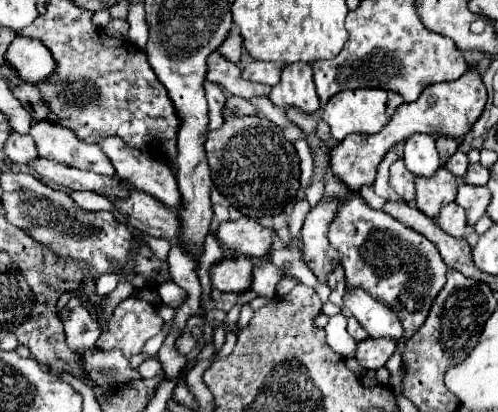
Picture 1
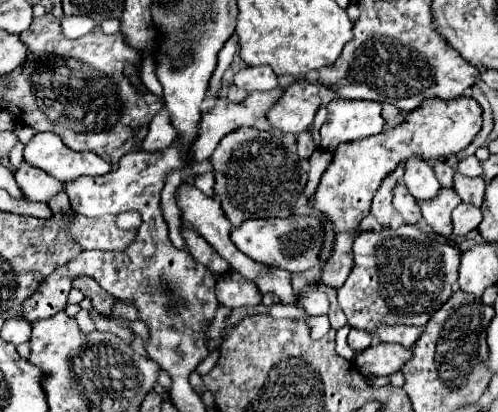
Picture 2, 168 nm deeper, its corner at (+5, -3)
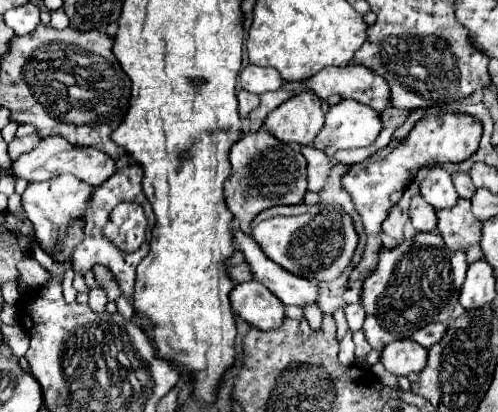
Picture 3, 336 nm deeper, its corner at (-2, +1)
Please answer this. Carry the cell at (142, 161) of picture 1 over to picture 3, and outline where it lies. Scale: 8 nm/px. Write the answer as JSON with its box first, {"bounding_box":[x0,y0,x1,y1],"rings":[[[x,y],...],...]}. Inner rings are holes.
{"bounding_box":[234,229,318,307],"rings":[[[234,229],[234,245],[242,251],[254,279],[266,285],[284,305],[300,307],[304,303],[316,303],[318,287],[314,285],[314,281],[292,275],[290,271],[284,271],[282,267],[276,267],[276,263],[272,263],[264,255],[264,251],[256,247],[256,241],[250,235],[242,233],[240,229]]]}

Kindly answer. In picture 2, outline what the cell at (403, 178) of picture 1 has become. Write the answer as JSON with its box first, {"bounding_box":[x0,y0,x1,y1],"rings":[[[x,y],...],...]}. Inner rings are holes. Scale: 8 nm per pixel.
{"bounding_box":[393,183,421,225],"rings":[[[401,183],[395,187],[393,205],[395,205],[395,209],[401,213],[403,223],[407,223],[407,225],[419,225],[419,223],[421,223],[419,203],[413,199],[413,195],[409,195],[407,187],[401,185]]]}

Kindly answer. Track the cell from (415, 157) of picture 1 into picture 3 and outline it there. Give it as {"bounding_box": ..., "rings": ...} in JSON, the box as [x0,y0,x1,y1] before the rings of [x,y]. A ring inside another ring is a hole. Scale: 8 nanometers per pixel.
{"bounding_box":[420,167,458,209],"rings":[[[432,167],[426,177],[420,181],[420,195],[434,207],[444,209],[452,207],[458,199],[458,193],[452,185],[450,173],[442,167]]]}

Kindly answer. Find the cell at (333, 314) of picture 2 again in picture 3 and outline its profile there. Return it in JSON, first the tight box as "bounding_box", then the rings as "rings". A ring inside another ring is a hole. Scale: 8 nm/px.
{"bounding_box":[346,305,364,331],"rings":[[[346,305],[346,319],[352,331],[360,329],[364,323],[364,309],[360,305]]]}

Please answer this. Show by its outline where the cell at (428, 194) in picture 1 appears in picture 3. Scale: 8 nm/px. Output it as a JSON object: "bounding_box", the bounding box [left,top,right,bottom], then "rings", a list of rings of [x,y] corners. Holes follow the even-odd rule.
{"bounding_box":[436,199,480,247],"rings":[[[458,199],[450,209],[436,211],[438,233],[444,237],[448,247],[470,247],[480,241],[480,221],[470,211],[470,199]]]}

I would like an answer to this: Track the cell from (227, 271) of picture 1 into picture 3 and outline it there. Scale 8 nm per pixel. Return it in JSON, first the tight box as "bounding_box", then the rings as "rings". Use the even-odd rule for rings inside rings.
{"bounding_box":[230,281,284,331],"rings":[[[256,281],[236,285],[230,293],[230,303],[238,317],[264,331],[278,327],[280,319],[284,319],[280,299],[276,299],[276,295],[272,295],[262,283]]]}

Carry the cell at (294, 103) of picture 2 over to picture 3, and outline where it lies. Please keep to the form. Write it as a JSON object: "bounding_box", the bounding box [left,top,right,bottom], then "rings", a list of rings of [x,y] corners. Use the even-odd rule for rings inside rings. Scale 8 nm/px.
{"bounding_box":[264,91,324,145],"rings":[[[304,91],[276,107],[264,125],[284,143],[310,145],[324,125],[322,101],[312,91]]]}

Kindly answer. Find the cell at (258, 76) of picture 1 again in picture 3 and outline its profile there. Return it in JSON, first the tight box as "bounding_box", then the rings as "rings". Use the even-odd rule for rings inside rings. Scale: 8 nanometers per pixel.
{"bounding_box":[240,65,282,95],"rings":[[[248,65],[240,73],[240,87],[262,95],[266,91],[276,91],[282,85],[282,77],[274,67],[258,67],[258,65]]]}

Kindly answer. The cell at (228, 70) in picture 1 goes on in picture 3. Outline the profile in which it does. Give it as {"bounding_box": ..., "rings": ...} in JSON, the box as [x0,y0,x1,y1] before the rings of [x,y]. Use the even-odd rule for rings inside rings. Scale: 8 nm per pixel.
{"bounding_box":[236,89,260,119],"rings":[[[240,89],[240,91],[236,93],[236,97],[238,97],[238,103],[240,103],[240,117],[242,117],[242,119],[246,119],[248,113],[250,113],[252,109],[256,109],[256,105],[260,103],[260,97],[258,97],[258,95],[252,95],[252,93],[244,91],[244,89]]]}

